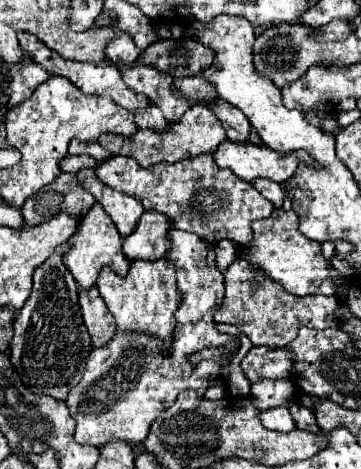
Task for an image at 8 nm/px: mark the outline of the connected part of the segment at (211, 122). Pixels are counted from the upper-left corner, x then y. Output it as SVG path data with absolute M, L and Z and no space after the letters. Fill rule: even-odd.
M195 104L193 108L189 108L181 122L177 124L169 124L169 128L161 134L161 132L153 132L153 130L139 130L133 136L109 136L109 134L101 134L97 138L97 142L107 148L111 154L121 154L121 156L133 156L139 166L147 168L159 162L167 162L167 164L175 164L179 160L187 160L187 158L195 158L199 154L211 154L215 152L215 148L225 140L225 130L221 128L221 122L217 120L217 116L205 108L205 104Z

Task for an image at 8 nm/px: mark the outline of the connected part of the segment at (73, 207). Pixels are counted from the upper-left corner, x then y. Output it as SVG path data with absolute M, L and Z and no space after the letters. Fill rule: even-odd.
M61 172L51 184L29 196L21 206L21 214L27 226L41 224L59 212L73 212L75 218L85 218L95 204L91 192L85 192L77 182L77 174Z

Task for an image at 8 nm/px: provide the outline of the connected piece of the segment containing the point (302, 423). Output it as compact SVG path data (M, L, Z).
M291 404L291 406L289 406L289 412L291 412L291 416L293 416L293 420L295 420L295 426L297 426L299 430L319 432L319 426L317 426L317 422L315 422L315 416L313 416L313 412L311 412L309 408L305 408L305 406L301 406L301 404Z

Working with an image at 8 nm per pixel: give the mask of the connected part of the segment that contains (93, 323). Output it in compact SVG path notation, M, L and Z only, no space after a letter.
M95 286L89 288L89 292L79 288L79 306L81 306L85 326L91 334L93 346L107 344L115 334L115 324L111 312L107 310L105 302L99 296L99 290Z

